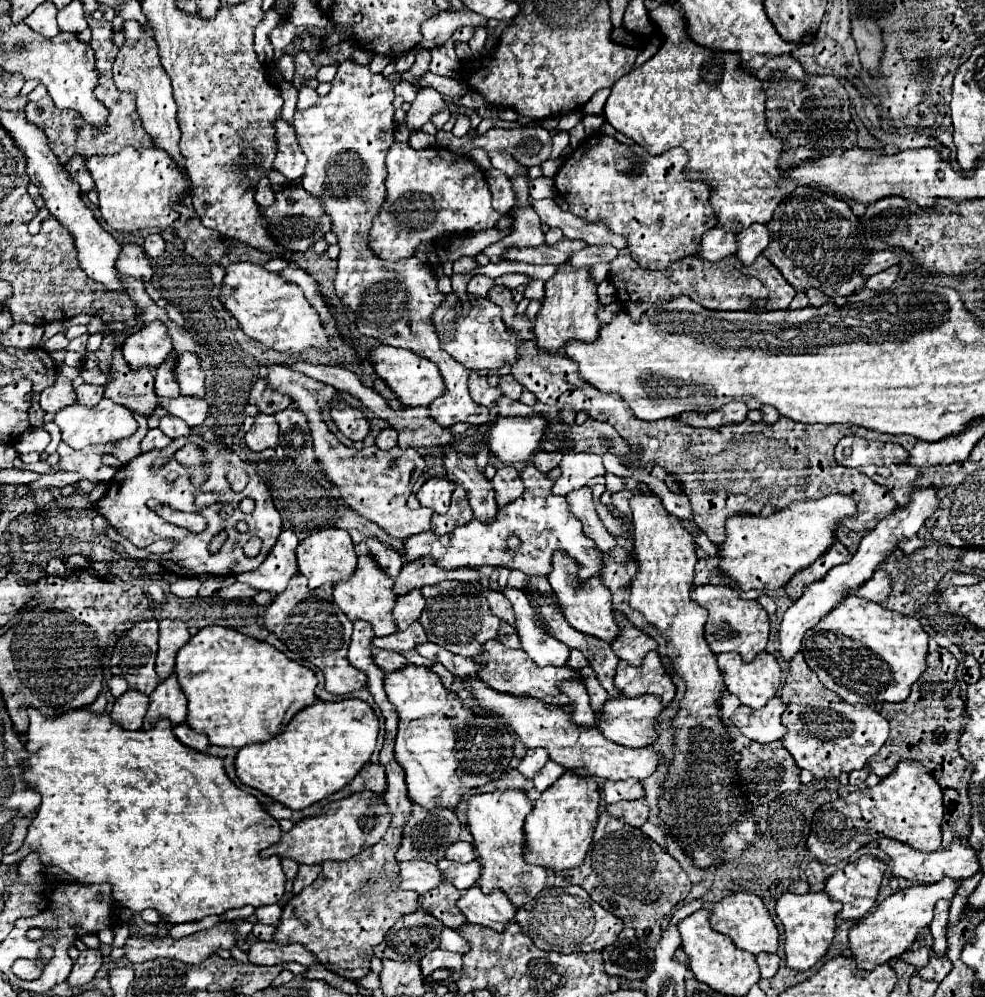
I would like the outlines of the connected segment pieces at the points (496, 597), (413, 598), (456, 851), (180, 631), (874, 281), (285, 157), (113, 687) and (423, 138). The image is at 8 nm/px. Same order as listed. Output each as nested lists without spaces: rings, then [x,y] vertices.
[[[472,583],[472,585],[488,599],[490,609],[492,609],[492,613],[494,613],[496,617],[500,617],[500,619],[504,619],[504,621],[508,621],[508,623],[514,625],[514,611],[512,611],[512,605],[510,605],[510,601],[508,601],[500,591],[482,589],[480,583]]]
[[[410,591],[408,595],[400,595],[396,599],[396,607],[392,611],[394,623],[398,629],[406,629],[410,623],[418,621],[422,609],[424,609],[424,595],[420,591]]]
[[[458,841],[458,843],[454,843],[452,847],[448,847],[448,851],[446,851],[446,859],[458,861],[458,863],[470,863],[470,861],[474,859],[474,849],[472,849],[470,843]]]
[[[164,619],[160,621],[160,649],[156,657],[156,673],[160,679],[166,679],[174,671],[174,659],[180,647],[184,647],[190,641],[190,633],[180,619]]]
[[[898,265],[888,267],[886,271],[880,271],[880,273],[872,275],[872,277],[868,277],[866,279],[866,287],[874,289],[874,291],[884,291],[896,281],[896,277],[898,277]]]
[[[278,119],[274,127],[278,139],[278,155],[274,159],[274,169],[278,169],[288,181],[296,181],[304,175],[306,155],[298,147],[292,125],[288,125],[284,119]]]
[[[118,675],[118,677],[112,677],[108,681],[108,687],[110,687],[110,691],[112,691],[114,697],[120,697],[124,691],[128,691],[128,681],[122,675]]]
[[[412,131],[408,143],[410,143],[414,149],[420,150],[436,146],[436,139],[434,135],[428,135],[428,133],[424,133],[424,131]]]

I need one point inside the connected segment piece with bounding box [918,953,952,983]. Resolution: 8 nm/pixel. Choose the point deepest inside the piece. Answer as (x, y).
(937, 969)

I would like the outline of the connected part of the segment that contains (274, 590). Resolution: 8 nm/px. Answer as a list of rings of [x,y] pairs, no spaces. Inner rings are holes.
[[[284,529],[280,533],[276,545],[268,553],[268,557],[256,571],[240,573],[232,577],[254,589],[264,589],[264,591],[270,591],[272,595],[278,595],[286,589],[288,579],[298,573],[296,553],[294,553],[296,545],[298,545],[296,533]]]

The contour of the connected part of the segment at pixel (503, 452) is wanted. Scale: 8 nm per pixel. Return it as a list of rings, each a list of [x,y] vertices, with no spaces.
[[[542,415],[500,417],[490,431],[488,447],[502,463],[526,463],[538,453],[546,427]]]

